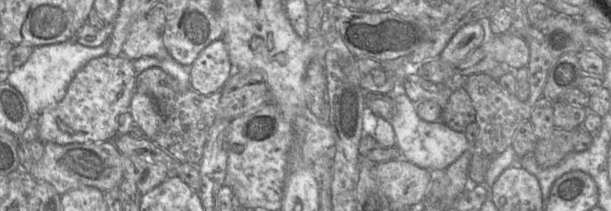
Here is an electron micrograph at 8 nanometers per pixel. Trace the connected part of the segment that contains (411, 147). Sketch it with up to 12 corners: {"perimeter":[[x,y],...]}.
{"perimeter":[[380,63],[397,89],[390,124],[401,157],[444,172],[469,148],[464,133],[426,122],[400,85],[418,65]]}

